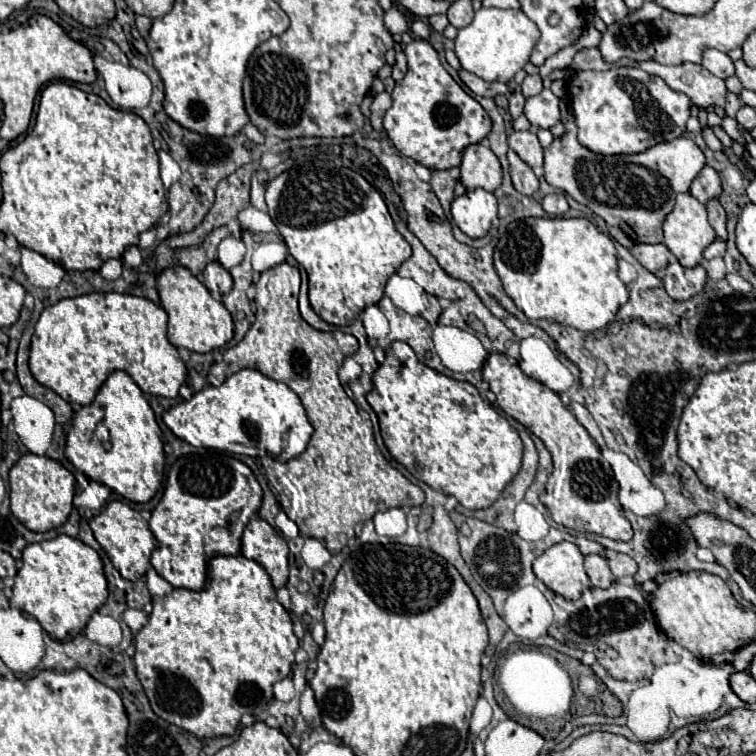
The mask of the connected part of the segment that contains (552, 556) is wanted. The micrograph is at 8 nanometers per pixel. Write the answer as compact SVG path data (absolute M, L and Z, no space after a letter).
M572 542L554 544L538 556L534 560L534 574L566 600L578 600L582 590L590 586L584 572L584 556Z

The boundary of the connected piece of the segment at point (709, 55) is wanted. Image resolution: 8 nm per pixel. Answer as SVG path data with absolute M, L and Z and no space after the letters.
M708 48L708 52L704 52L702 66L722 80L726 80L734 74L732 58L726 52L720 52L720 50L714 50L714 48Z

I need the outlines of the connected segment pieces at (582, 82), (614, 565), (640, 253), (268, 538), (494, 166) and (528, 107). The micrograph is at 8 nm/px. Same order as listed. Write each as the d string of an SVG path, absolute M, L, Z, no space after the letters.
M616 68L604 72L574 72L566 82L566 94L572 106L572 114L578 126L578 142L604 156L616 154L640 154L660 142L674 140L684 134L690 118L690 98L682 92L672 90L660 76L650 76L640 68Z
M608 550L606 552L606 558L608 558L608 566L612 570L612 574L616 578L622 578L622 576L634 576L636 574L636 562L628 556L628 554L618 554L618 552L612 552Z
M634 244L630 252L650 272L662 270L670 260L670 250L664 244Z
M254 516L244 528L242 554L270 574L274 588L282 588L288 582L288 544L280 532L260 516Z
M472 144L462 154L462 184L466 190L484 188L494 192L502 184L502 166L496 154L484 144Z
M544 88L540 94L526 100L524 114L530 120L530 124L536 124L540 128L552 128L560 122L558 104L558 98L548 88Z

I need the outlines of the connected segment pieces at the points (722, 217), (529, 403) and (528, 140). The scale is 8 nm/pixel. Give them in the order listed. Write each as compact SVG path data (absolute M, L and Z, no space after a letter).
M710 200L710 202L706 204L706 208L708 208L708 220L710 220L712 228L716 230L718 238L722 238L722 240L726 242L728 232L726 232L726 212L724 212L724 208L722 208L720 202L716 202L716 200Z
M504 354L488 356L482 378L496 394L496 404L508 416L524 424L534 436L538 436L552 454L554 472L546 482L544 494L544 506L552 520L576 532L592 532L612 540L628 542L632 538L632 526L618 502L618 482L614 478L614 472L600 454L600 448L596 446L588 430L562 404L560 396L550 388L544 388L544 384L526 376L520 366L510 364Z
M512 132L508 136L508 146L528 164L538 178L544 176L544 150L532 132Z

